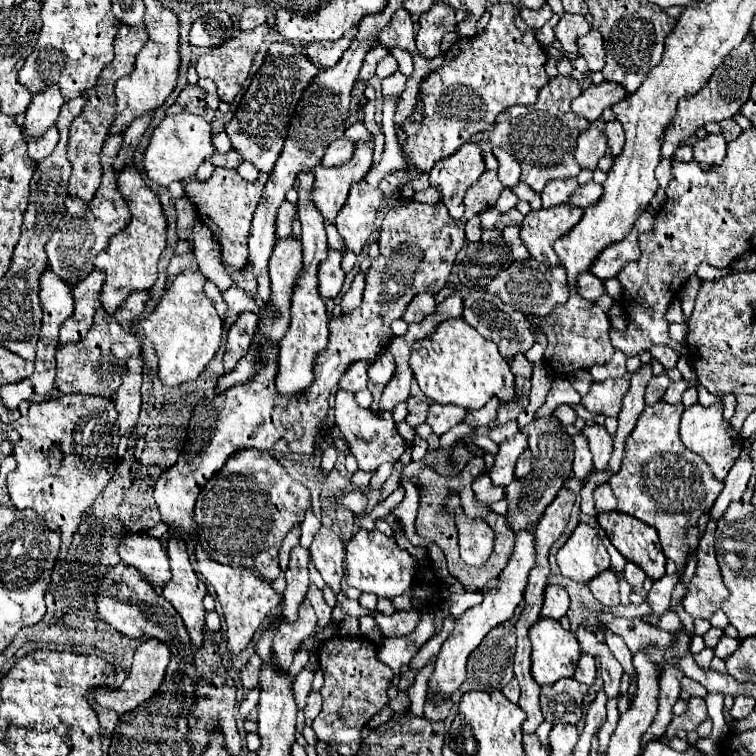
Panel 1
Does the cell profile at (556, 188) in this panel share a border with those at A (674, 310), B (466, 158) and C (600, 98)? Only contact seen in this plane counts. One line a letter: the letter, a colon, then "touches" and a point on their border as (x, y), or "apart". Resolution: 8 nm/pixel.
A: apart
B: apart
C: apart

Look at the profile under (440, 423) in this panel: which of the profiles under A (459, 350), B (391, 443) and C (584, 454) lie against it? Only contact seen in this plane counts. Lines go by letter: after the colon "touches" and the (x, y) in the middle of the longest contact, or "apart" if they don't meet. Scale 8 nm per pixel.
A: touches (449, 403)
B: apart
C: apart

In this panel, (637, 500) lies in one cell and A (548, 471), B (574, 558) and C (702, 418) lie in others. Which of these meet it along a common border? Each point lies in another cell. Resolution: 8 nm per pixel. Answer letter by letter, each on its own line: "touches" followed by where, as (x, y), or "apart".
A: apart
B: apart
C: touches (695, 452)

